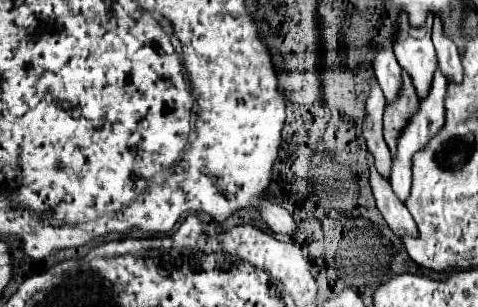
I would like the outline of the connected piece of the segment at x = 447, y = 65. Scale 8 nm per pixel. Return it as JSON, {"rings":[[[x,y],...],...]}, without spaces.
{"rings":[[[436,16],[434,18],[434,28],[432,28],[432,42],[438,54],[438,68],[444,72],[448,82],[462,82],[462,64],[460,64],[460,54],[450,36],[444,32],[442,20]]]}

